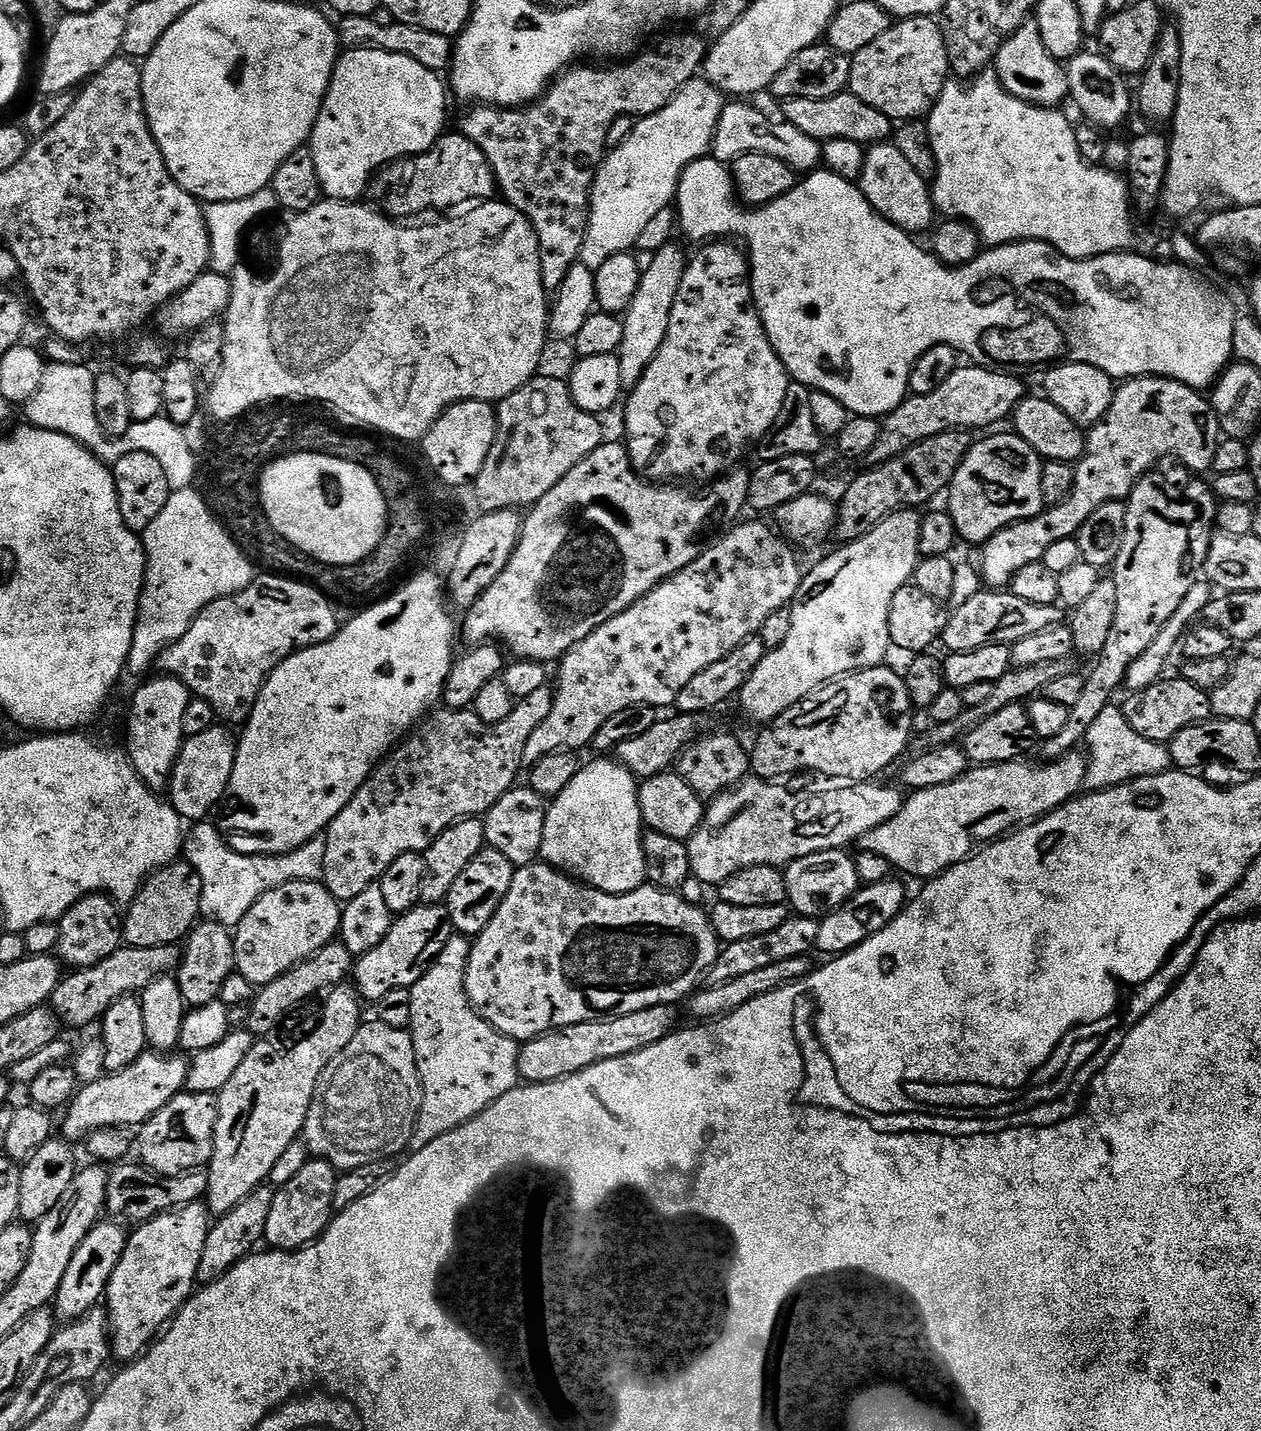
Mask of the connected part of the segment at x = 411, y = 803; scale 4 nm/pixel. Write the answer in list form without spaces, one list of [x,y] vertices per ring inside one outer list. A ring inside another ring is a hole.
[[[545,686],[542,690],[537,690],[535,694],[529,694],[527,698],[519,700],[516,709],[510,714],[510,718],[506,718],[506,722],[487,724],[486,722],[482,722],[482,718],[478,718],[476,713],[471,710],[433,711],[391,755],[381,760],[372,769],[372,775],[356,791],[354,798],[332,819],[331,824],[328,825],[326,835],[323,837],[326,842],[326,862],[324,863],[324,878],[322,883],[324,887],[330,890],[332,897],[341,902],[358,898],[358,894],[362,894],[362,890],[366,890],[371,884],[377,883],[382,878],[382,874],[386,874],[390,863],[395,862],[398,858],[402,858],[402,854],[410,854],[411,852],[423,854],[427,852],[430,845],[450,826],[454,826],[460,820],[471,820],[487,814],[494,806],[494,802],[498,802],[498,798],[502,798],[517,783],[516,775],[522,772],[526,742],[530,739],[530,734],[534,734],[534,730],[538,730],[538,726],[542,726],[542,722],[546,722],[552,706],[554,706],[553,689]]]

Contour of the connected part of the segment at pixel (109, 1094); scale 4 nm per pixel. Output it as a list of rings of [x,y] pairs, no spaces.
[[[148,1050],[120,1072],[101,1075],[101,1080],[92,1080],[85,1088],[83,1085],[63,1113],[65,1114],[63,1139],[69,1142],[77,1142],[76,1140],[84,1142],[99,1128],[144,1125],[150,1117],[158,1114],[158,1110],[162,1110],[162,1106],[166,1106],[185,1091],[190,1064],[183,1055],[180,1055],[181,1057],[176,1055]]]

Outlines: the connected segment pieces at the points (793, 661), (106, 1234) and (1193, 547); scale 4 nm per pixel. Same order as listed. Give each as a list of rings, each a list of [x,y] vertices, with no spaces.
[[[916,510],[890,514],[862,538],[845,543],[837,552],[818,561],[809,572],[807,569],[798,594],[790,605],[790,635],[786,642],[782,642],[782,646],[765,651],[762,662],[758,662],[758,670],[750,674],[746,686],[742,686],[740,691],[738,705],[750,719],[757,720],[760,726],[767,725],[829,680],[847,676],[849,672],[861,672],[863,668],[874,668],[887,661],[884,659],[890,653],[892,643],[890,602],[894,602],[894,594],[898,594],[898,590],[902,590],[915,577],[916,567],[920,565],[922,557],[918,534],[921,519],[921,513]]]
[[[98,1222],[92,1227],[90,1234],[86,1234],[78,1250],[74,1250],[74,1258],[70,1258],[66,1274],[62,1274],[62,1286],[58,1286],[54,1301],[55,1315],[61,1321],[71,1322],[82,1318],[105,1299],[114,1266],[118,1266],[124,1249],[128,1247],[129,1233],[124,1232],[125,1225],[120,1222],[104,1223]]]
[[[1161,462],[1150,472],[1146,472],[1134,486],[1134,490],[1126,501],[1126,539],[1122,542],[1122,550],[1114,565],[1114,579],[1118,586],[1118,615],[1114,617],[1114,627],[1110,630],[1110,638],[1100,651],[1095,661],[1096,669],[1087,673],[1082,699],[1078,706],[1068,709],[1066,726],[1062,726],[1054,738],[1043,741],[1039,745],[1045,761],[1061,760],[1068,752],[1077,751],[1087,741],[1090,726],[1104,708],[1109,707],[1112,695],[1121,691],[1130,666],[1158,638],[1158,634],[1170,622],[1170,614],[1178,610],[1182,598],[1198,581],[1198,573],[1203,569],[1208,551],[1212,546],[1214,529],[1216,528],[1216,509],[1218,501],[1215,492],[1207,483],[1203,484],[1201,477],[1192,473],[1188,467],[1179,462]]]

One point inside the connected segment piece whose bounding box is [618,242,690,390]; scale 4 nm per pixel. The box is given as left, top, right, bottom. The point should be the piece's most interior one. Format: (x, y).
(647, 318)

